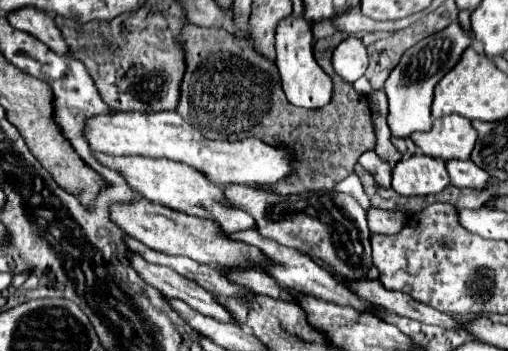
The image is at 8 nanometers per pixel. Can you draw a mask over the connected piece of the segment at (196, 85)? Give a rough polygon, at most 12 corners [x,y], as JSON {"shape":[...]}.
{"shape":[[186,25],[176,111],[208,139],[286,143],[276,193],[332,189],[376,145],[366,97],[314,43],[332,103],[288,103],[276,65]]}

